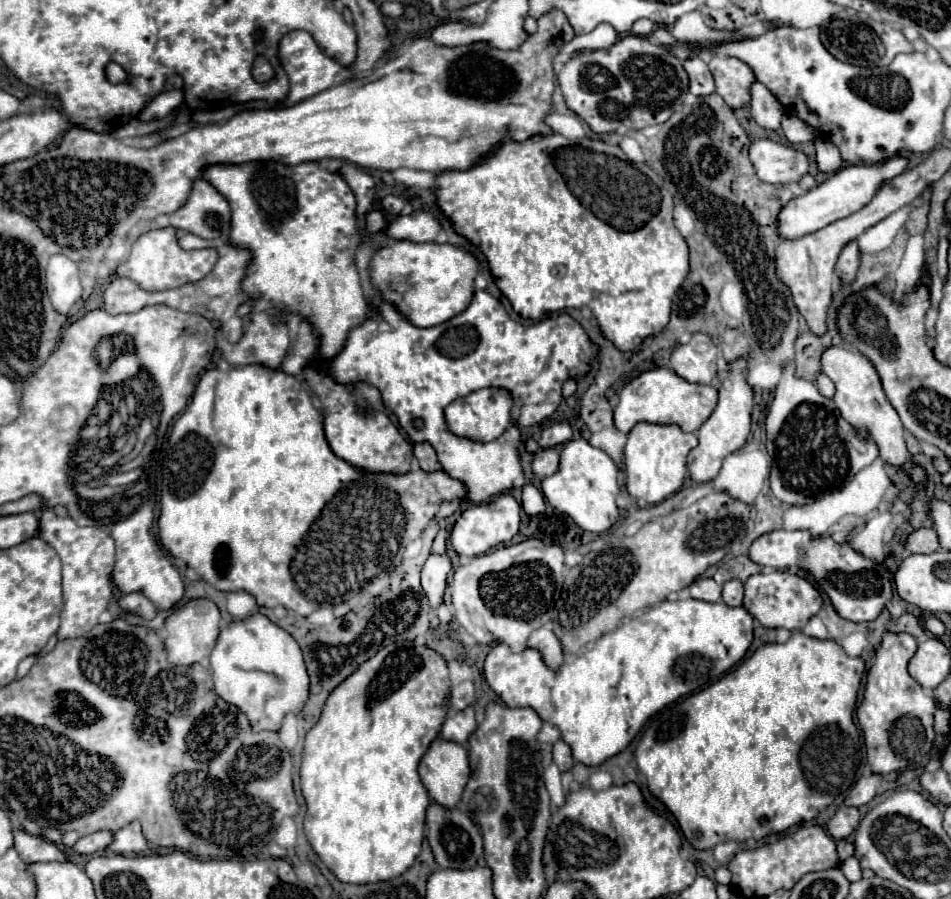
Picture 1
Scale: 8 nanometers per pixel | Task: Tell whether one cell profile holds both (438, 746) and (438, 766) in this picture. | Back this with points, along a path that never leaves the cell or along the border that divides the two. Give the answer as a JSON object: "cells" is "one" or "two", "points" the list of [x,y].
{"cells":"one","points":[[435,756]]}

